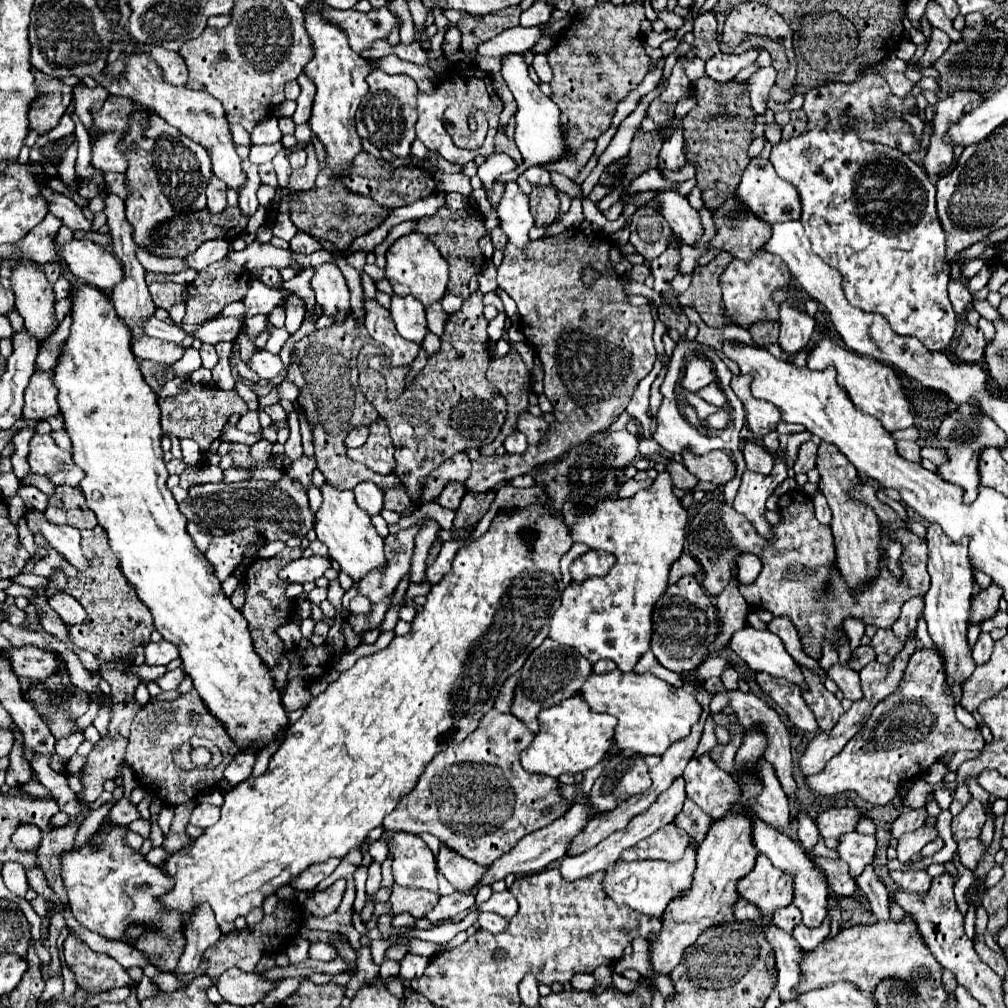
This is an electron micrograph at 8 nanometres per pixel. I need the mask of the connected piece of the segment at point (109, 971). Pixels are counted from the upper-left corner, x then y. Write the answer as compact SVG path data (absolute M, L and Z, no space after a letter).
M72 929L64 941L64 961L74 971L76 981L86 989L114 989L134 985L126 969L116 959L92 951Z

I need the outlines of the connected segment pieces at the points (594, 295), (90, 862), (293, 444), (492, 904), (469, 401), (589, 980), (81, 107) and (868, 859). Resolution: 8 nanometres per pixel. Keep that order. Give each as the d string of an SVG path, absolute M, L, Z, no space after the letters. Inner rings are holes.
M572 229L558 235L557 253L554 250L554 243L552 249L547 249L546 239L532 240L525 248L514 247L508 243L504 251L504 261L498 267L498 285L516 301L518 311L522 315L522 333L526 335L526 339L530 341L530 345L544 363L544 395L554 405L556 423L548 427L546 441L528 447L522 455L506 453L502 457L500 455L478 457L472 463L472 475L466 479L468 491L488 491L504 479L530 473L536 465L560 459L562 455L566 455L566 451L570 451L570 447L578 447L578 443L584 443L594 433L608 429L624 413L626 405L632 399L634 389L652 371L656 361L656 349L652 341L654 319L650 307L632 307L628 303L626 293L622 289L622 279L616 277L612 263L608 261L612 241L598 233L586 235L580 229ZM584 269L592 269L602 275L590 287L586 287L582 283Z
M104 819L100 829L94 833L102 839L100 845L94 845L88 839L86 845L72 847L58 857L70 909L82 927L106 939L122 939L122 933L130 923L152 925L156 933L142 937L138 943L134 943L134 947L142 949L152 965L156 965L160 971L172 973L186 945L182 933L182 917L178 915L178 911L168 911L160 903L156 903L156 897L164 895L172 887L172 879L166 877L160 867L148 863L146 857L136 849L128 847L124 843L126 833L128 827L106 827ZM144 883L148 883L148 889L136 889Z
M295 409L288 415L287 422L290 429L290 435L284 444L284 453L287 457L290 457L293 462L298 460L303 455L302 438L298 418L299 413Z
M504 891L504 893L494 893L478 909L480 911L492 911L492 913L498 913L498 915L502 915L506 919L512 919L518 913L518 901L514 899L514 895L510 891Z
M474 291L460 311L448 315L440 349L428 357L426 367L414 377L400 399L386 397L386 379L368 365L374 347L366 347L358 355L360 389L388 423L392 443L396 447L396 473L406 485L412 503L418 503L426 481L424 471L434 471L442 461L470 447L484 447L494 441L506 417L504 397L488 383L488 321L482 313L482 291Z
M576 975L572 979L572 987L580 989L580 991L592 991L596 987L596 981L592 975Z
M78 81L72 87L72 91L74 91L74 97L72 97L72 101L74 101L74 113L80 117L80 121L86 127L86 131L92 133L94 131L94 119L92 119L94 117L94 111L98 107L102 107L102 103L106 103L106 97L110 93L104 87L90 89L82 81Z
M852 831L848 835L842 835L838 845L840 859L844 859L850 867L850 875L858 877L868 863L872 863L876 853L876 837L874 835L862 835L858 831Z

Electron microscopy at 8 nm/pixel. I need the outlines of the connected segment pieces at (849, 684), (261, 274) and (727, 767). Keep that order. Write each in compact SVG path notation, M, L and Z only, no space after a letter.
M834 663L834 667L826 669L826 675L836 681L836 685L840 687L840 691L844 693L846 699L856 701L860 699L862 691L860 691L860 677L856 671L852 671L850 667L842 665L842 663Z
M262 267L262 269L258 269L256 279L262 281L264 285L268 285L268 287L274 289L274 291L280 291L280 293L284 295L280 307L286 309L286 299L290 297L290 293L288 293L288 289L284 287L284 279L280 277L280 269L276 269L276 267Z
M736 725L736 737L730 739L730 743L726 747L722 745L716 745L712 751L710 751L710 757L714 759L714 763L718 763L720 769L724 769L726 773L732 773L734 771L734 755L740 747L740 741L742 741L742 725Z

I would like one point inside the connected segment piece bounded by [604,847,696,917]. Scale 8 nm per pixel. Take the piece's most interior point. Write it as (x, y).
(647, 886)

